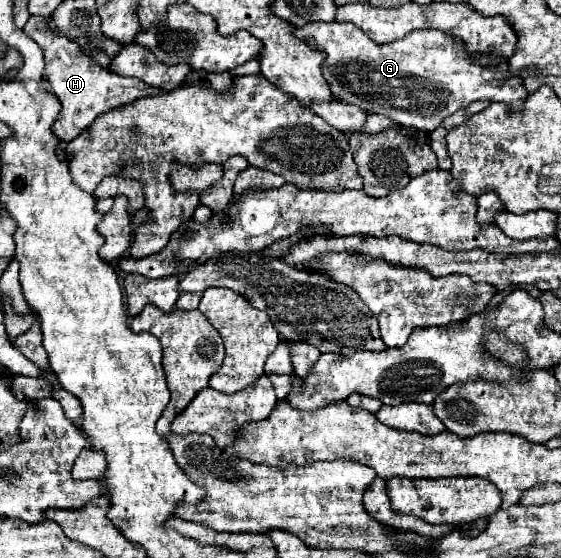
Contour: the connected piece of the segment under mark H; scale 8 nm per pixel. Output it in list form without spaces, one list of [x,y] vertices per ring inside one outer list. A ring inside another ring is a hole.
[[[31,16],[23,28],[23,32],[33,38],[41,50],[43,50],[43,58],[45,58],[45,68],[43,68],[43,76],[49,82],[49,90],[57,96],[57,100],[61,102],[61,110],[57,114],[57,120],[53,122],[51,130],[53,134],[63,140],[63,142],[71,142],[77,134],[81,134],[99,114],[109,112],[111,108],[119,108],[125,106],[137,98],[143,96],[153,96],[153,94],[161,94],[163,90],[147,86],[145,82],[137,80],[137,78],[125,78],[119,76],[115,72],[107,72],[101,66],[93,64],[93,60],[89,60],[89,56],[85,56],[81,52],[81,48],[77,46],[77,42],[69,40],[63,34],[57,34],[57,26],[53,24],[51,18],[39,18],[39,16]]]

